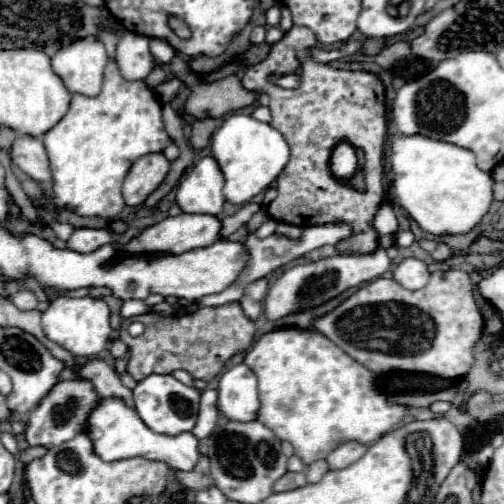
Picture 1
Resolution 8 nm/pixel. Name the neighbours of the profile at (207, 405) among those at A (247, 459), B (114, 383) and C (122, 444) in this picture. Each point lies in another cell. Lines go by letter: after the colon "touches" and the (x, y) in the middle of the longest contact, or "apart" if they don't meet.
A: touches (210, 433)
B: apart
C: touches (194, 436)

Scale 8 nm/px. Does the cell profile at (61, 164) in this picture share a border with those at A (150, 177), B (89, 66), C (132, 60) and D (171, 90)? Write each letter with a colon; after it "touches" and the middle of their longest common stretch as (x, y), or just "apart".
A: touches (128, 171)
B: touches (101, 85)
C: touches (122, 75)
D: touches (156, 96)

